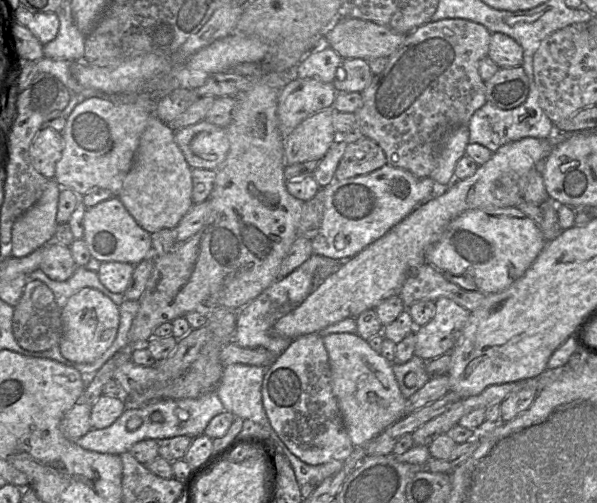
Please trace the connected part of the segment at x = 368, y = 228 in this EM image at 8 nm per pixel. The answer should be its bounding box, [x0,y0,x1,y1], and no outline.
[312,164,435,259]

